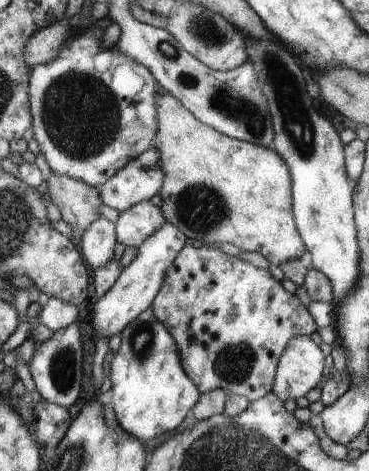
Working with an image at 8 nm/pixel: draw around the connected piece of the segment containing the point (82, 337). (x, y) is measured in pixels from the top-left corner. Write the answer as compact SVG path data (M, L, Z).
M73 323L63 330L53 331L49 340L34 348L30 359L28 368L43 399L68 409L75 406L75 402L83 402L83 382L87 382L87 334L83 334L83 326Z

